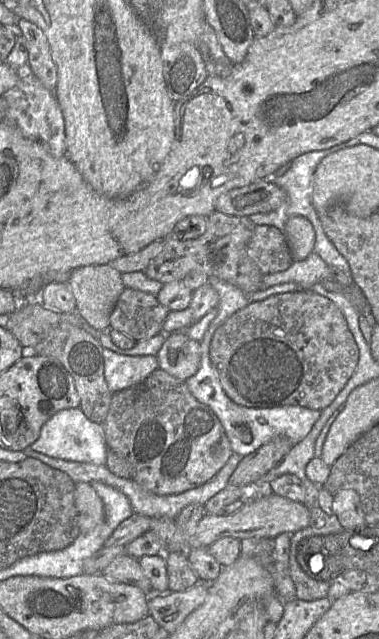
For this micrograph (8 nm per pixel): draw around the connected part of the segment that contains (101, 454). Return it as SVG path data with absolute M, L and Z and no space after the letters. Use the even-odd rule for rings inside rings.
M80 408L64 409L54 414L42 426L39 438L30 448L52 458L95 465L106 464L108 450L101 424L89 420Z

